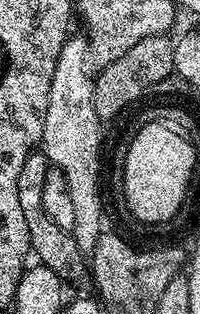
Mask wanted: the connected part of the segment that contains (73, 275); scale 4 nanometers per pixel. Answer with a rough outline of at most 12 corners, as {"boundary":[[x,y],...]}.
{"boundary":[[47,156],[17,173],[17,202],[34,258],[68,284],[92,286],[70,231],[45,213]]}

